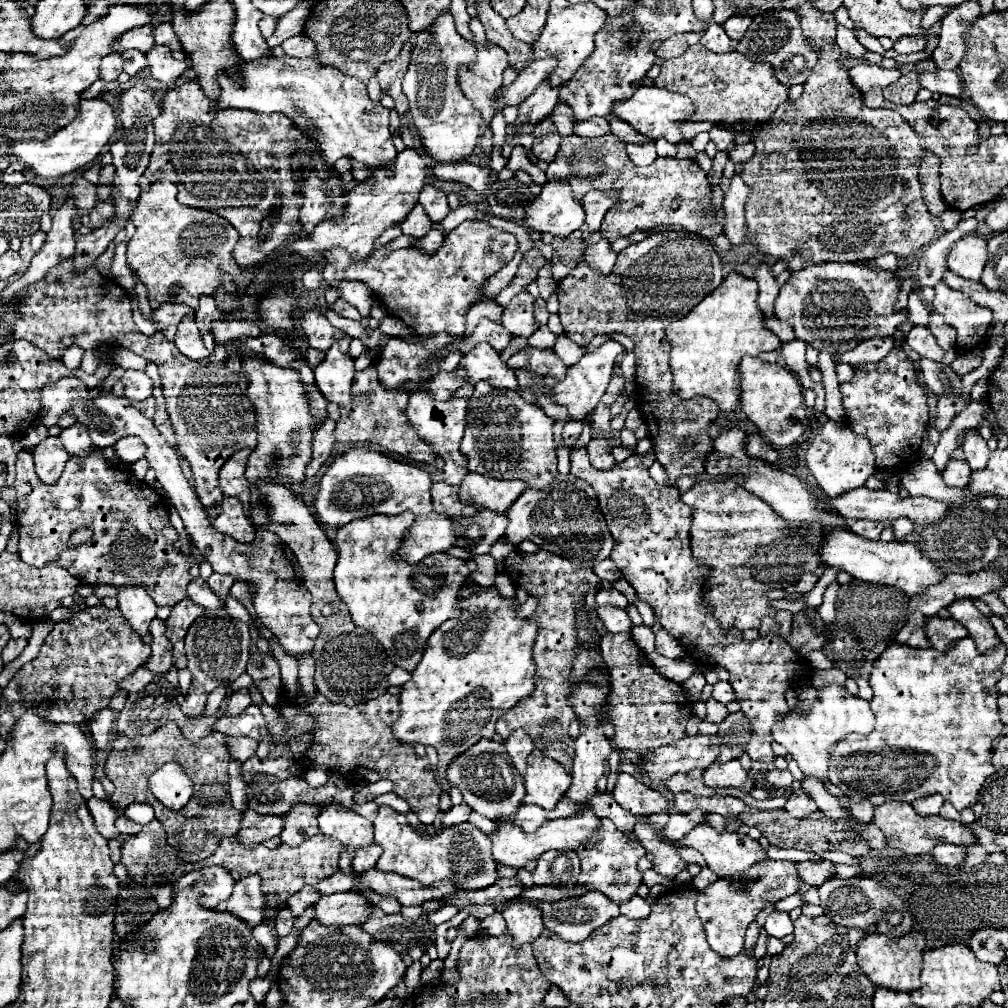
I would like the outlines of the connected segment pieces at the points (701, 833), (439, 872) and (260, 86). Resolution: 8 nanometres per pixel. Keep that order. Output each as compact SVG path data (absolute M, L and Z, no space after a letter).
M708 824L696 826L690 834L682 836L682 838L676 840L676 842L668 840L668 838L662 834L662 830L658 830L656 834L658 834L660 840L664 840L664 842L668 842L668 844L672 844L672 846L696 848L700 854L704 854L704 858L706 858L706 862L708 862L708 868L714 870L714 872L720 874L720 876L732 876L732 872L746 872L752 864L758 864L760 860L768 858L766 852L762 850L762 846L760 846L756 840L752 840L750 836L742 836L742 834L736 834L736 832L718 834L718 832L712 832L712 828L708 828Z
M382 806L374 826L374 842L382 846L383 852L376 864L378 870L384 872L396 872L406 878L414 878L422 882L424 886L432 886L438 880L456 880L462 888L470 888L470 882L474 876L482 874L482 886L488 888L496 882L496 862L490 858L492 848L488 848L488 836L474 828L470 822L464 822L460 826L448 828L440 832L440 836L422 838L420 834L412 832L412 826L408 824L404 814L398 814L396 810Z
M268 56L256 62L240 62L240 74L240 80L234 80L228 74L218 74L220 96L216 108L246 108L266 114L286 114L300 130L318 140L326 168L332 168L332 164L342 156L350 156L366 168L388 168L396 160L398 152L388 130L390 110L374 104L360 80L344 76L340 70L320 64L320 60L290 56Z

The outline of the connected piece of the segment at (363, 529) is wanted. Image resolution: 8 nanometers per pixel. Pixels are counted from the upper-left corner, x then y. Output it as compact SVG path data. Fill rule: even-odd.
M412 514L404 516L366 516L364 520L354 520L352 524L346 524L336 532L336 552L338 552L338 564L334 568L334 584L336 594L350 610L352 622L364 630L368 630L374 638L380 640L386 654L390 656L394 666L400 666L408 672L416 668L420 662L420 656L424 654L428 636L448 618L456 614L454 604L460 594L460 586L468 578L466 562L460 558L454 558L450 554L430 554L420 564L408 564L402 560L394 560L392 554L400 546L400 536L404 530L412 524Z

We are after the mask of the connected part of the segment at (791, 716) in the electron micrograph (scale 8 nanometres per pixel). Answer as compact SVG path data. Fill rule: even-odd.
M828 684L818 690L816 702L808 710L800 704L790 708L784 718L772 726L772 736L792 754L804 776L816 776L824 782L828 778L828 748L852 732L866 736L872 728L874 716L868 702L850 694L844 684Z

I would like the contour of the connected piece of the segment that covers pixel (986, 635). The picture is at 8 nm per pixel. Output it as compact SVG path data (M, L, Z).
M960 598L960 600L952 602L948 606L948 610L950 610L950 618L960 622L970 632L970 638L976 642L980 652L986 652L988 648L992 648L1000 642L998 636L996 636L994 626L990 624L990 620L986 620L980 614L980 610L974 606L972 600Z

